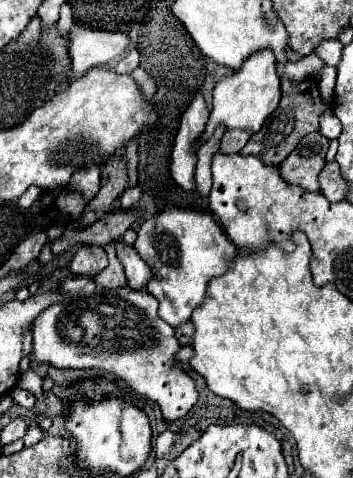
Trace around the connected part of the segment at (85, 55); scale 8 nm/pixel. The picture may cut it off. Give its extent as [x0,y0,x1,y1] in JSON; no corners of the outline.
[69,24,129,74]

